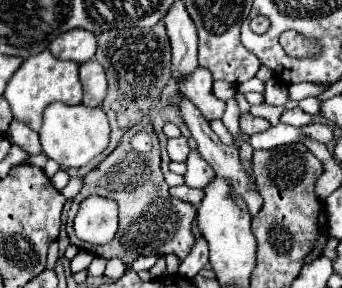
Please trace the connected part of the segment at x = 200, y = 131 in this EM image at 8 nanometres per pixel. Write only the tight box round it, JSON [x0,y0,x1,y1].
[179,99,263,217]

